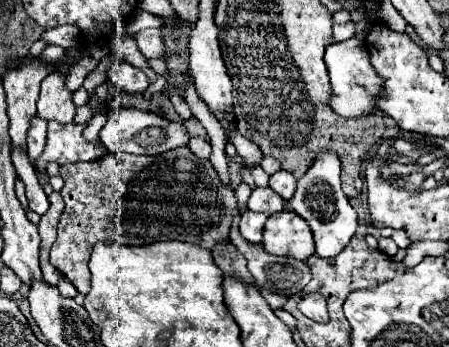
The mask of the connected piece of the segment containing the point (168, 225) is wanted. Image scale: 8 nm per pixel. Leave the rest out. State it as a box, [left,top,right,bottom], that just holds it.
[51,146,241,294]

